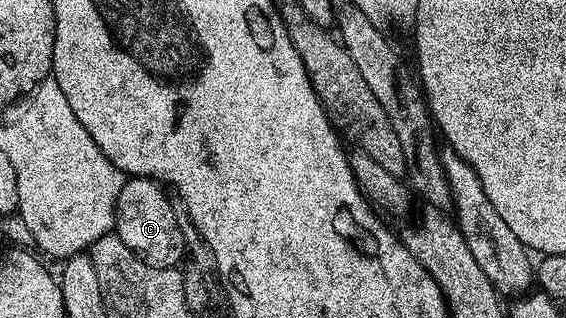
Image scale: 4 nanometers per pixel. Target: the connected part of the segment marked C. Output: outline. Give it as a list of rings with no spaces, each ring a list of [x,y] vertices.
[[[131,176],[124,181],[115,205],[114,233],[131,253],[153,268],[175,268],[184,261],[183,232],[178,227],[172,199],[168,191],[154,178]]]

